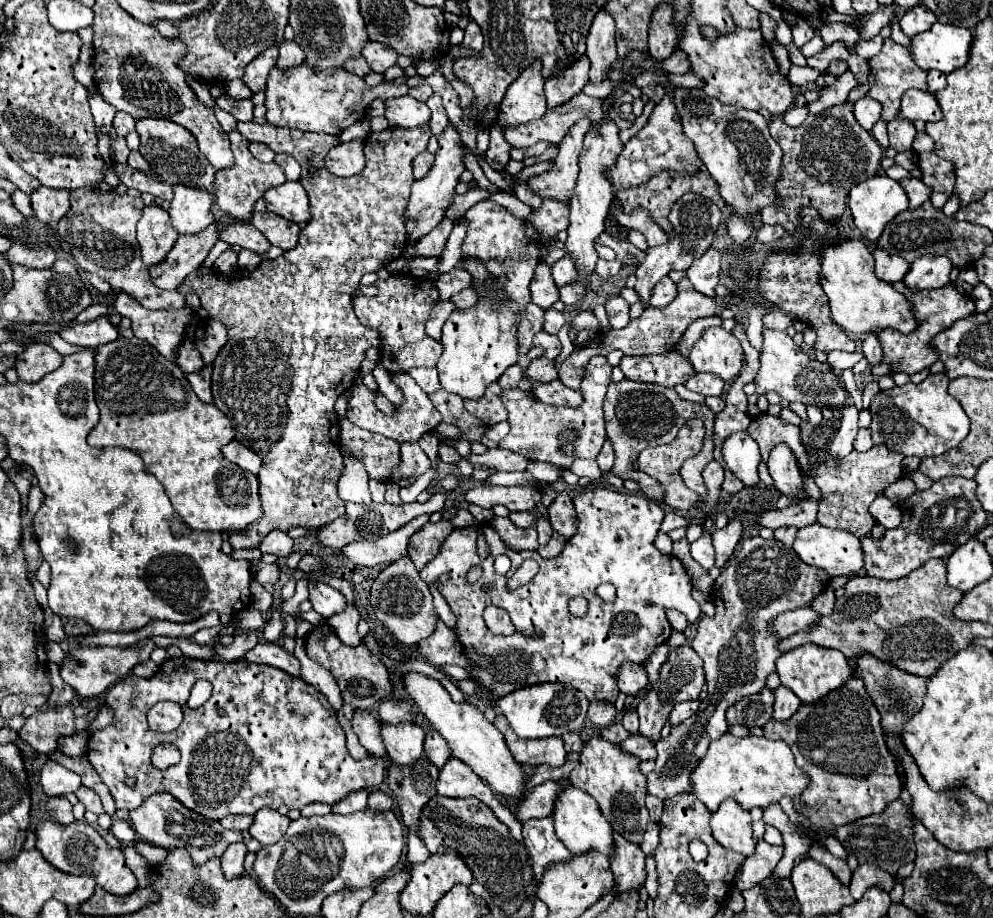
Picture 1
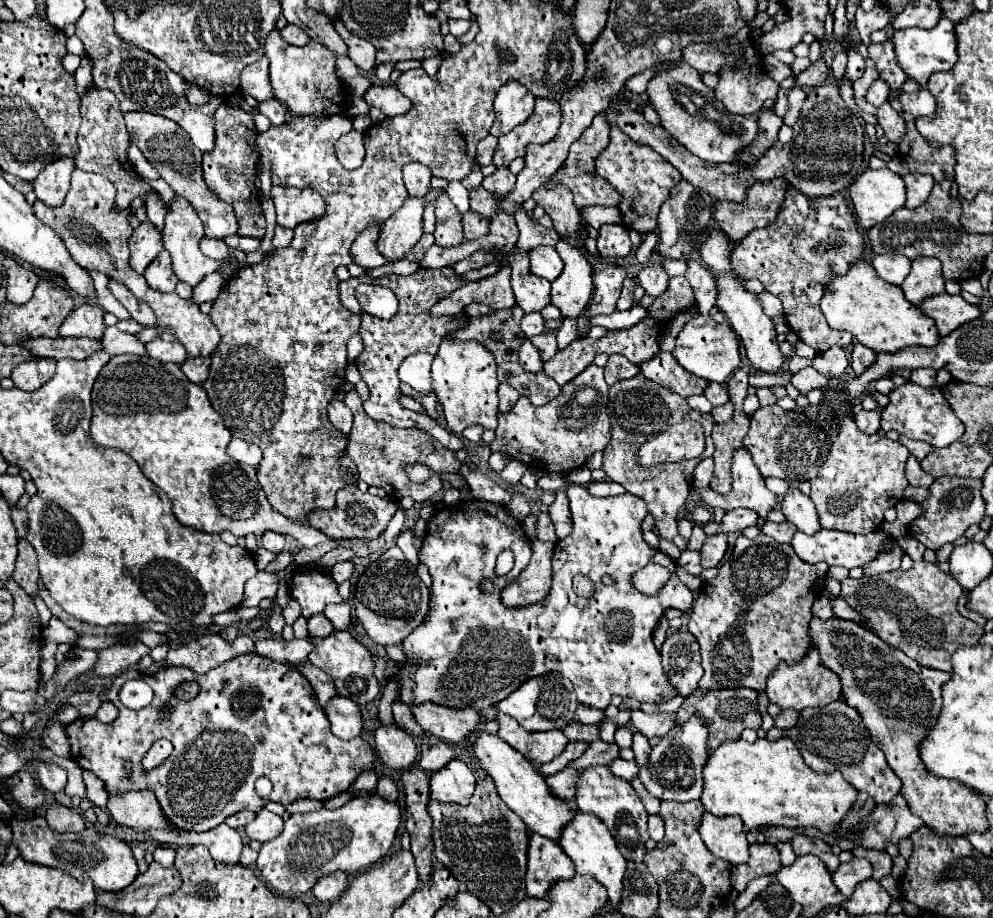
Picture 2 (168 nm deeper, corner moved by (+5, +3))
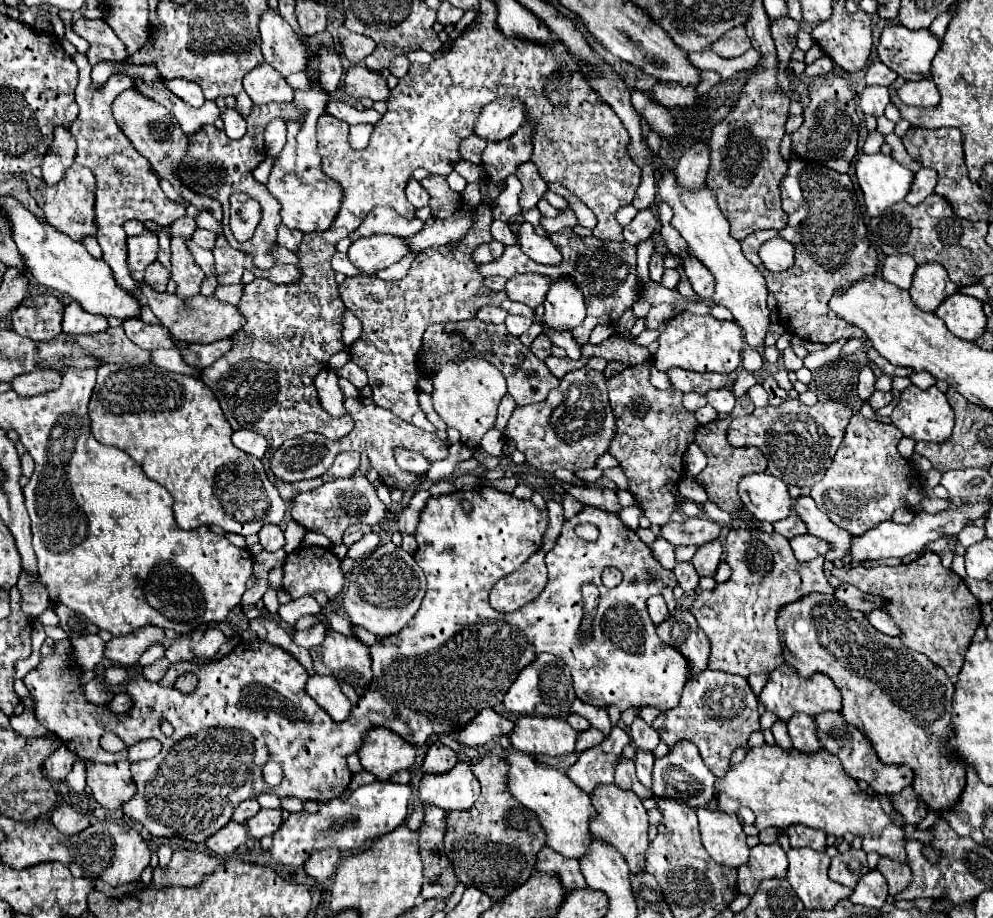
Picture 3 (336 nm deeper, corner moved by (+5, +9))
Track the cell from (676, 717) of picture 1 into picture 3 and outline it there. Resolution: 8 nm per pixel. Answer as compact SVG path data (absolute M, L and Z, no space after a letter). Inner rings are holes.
M635 719L633 725L631 725L631 743L637 747L637 749L643 749L643 751L655 751L655 747L659 745L659 735L655 733L655 729L651 725L647 725L643 719Z

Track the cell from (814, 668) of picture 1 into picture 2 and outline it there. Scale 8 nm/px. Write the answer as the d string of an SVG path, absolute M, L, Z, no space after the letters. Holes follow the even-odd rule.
M811 647L805 653L805 657L799 663L795 663L795 667L779 663L779 667L771 673L771 679L767 681L765 693L769 695L769 701L777 703L781 709L801 711L805 707L823 707L841 697L841 679L829 667L821 665L819 653L815 651L815 647Z

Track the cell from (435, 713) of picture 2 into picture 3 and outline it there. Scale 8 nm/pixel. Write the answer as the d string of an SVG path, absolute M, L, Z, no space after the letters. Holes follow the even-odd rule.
M483 709L473 721L471 725L465 725L459 733L453 733L453 737L467 745L467 747L477 747L477 745L485 745L495 737L501 735L509 735L513 731L515 723L499 713L495 713L493 709Z

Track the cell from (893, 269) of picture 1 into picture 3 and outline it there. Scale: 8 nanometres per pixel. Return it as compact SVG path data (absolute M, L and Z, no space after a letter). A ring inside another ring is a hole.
M891 255L883 263L883 279L897 285L899 289L909 289L917 265L911 255Z

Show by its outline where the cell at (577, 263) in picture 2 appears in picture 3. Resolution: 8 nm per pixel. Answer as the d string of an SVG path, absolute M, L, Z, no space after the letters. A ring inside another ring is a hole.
M569 279L555 281L555 285L551 285L543 307L545 323L551 331L573 331L585 317L583 295Z

